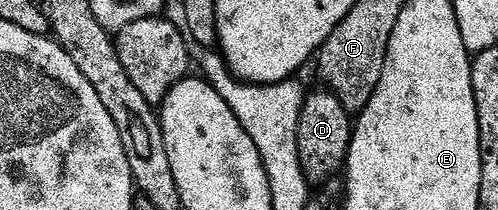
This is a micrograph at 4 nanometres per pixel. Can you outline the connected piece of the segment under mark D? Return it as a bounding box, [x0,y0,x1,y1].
[298,88,354,184]

